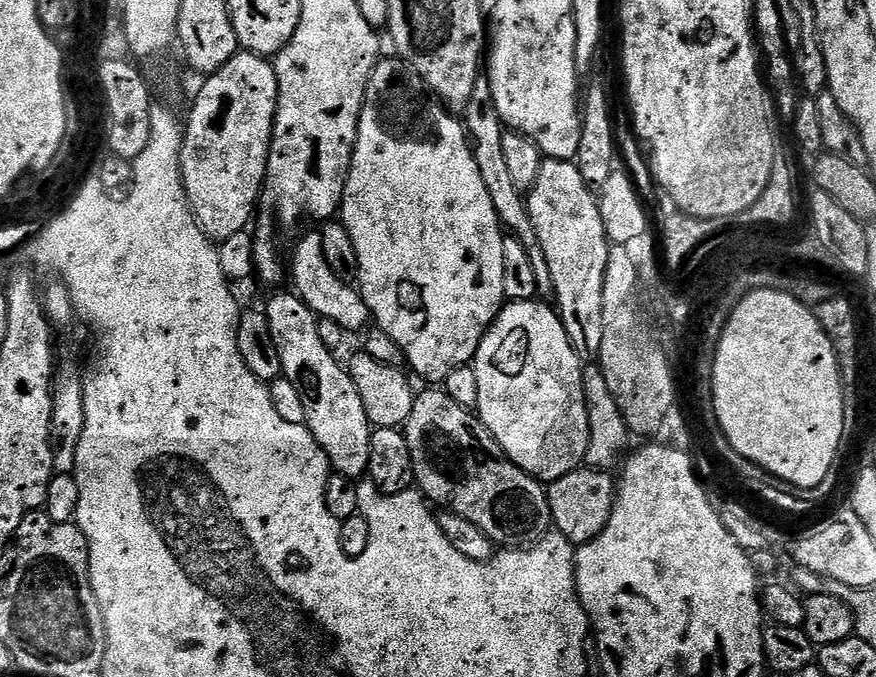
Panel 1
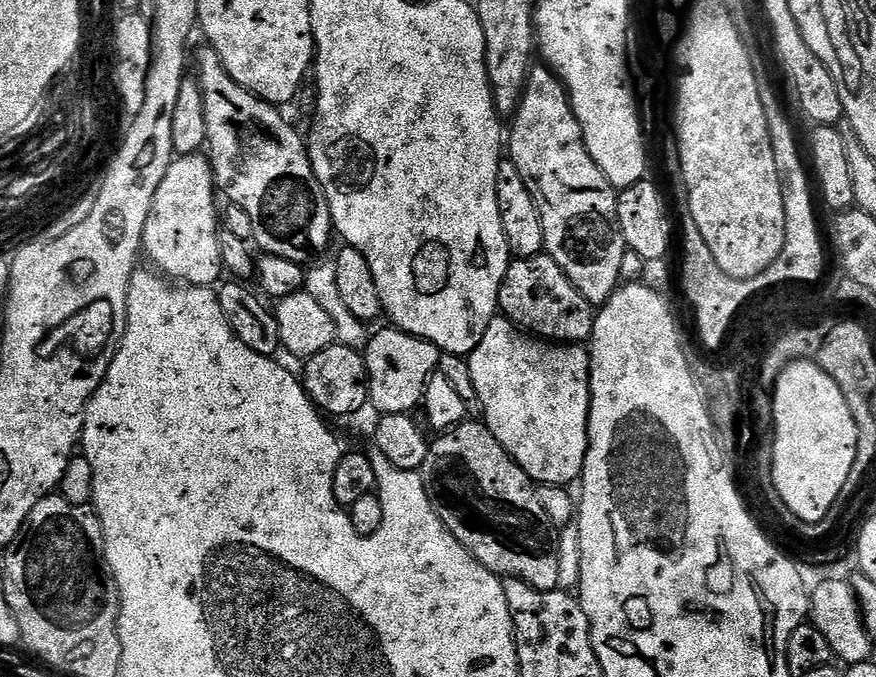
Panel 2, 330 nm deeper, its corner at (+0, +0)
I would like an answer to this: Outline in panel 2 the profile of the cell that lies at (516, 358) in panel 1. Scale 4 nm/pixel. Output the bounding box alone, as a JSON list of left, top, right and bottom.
[467,314,592,486]

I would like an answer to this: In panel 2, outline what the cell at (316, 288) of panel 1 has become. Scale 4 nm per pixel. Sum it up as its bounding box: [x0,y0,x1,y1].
[194,46,334,266]

